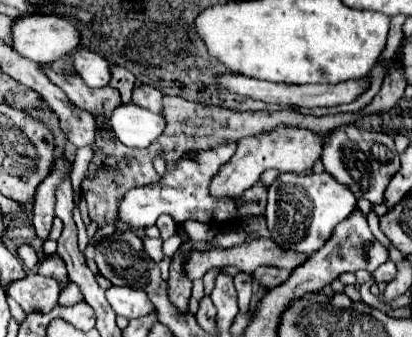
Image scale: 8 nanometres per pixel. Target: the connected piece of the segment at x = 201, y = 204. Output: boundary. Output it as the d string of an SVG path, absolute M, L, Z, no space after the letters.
M233 141L223 143L215 149L209 151L201 151L197 153L193 159L183 159L179 161L165 177L161 177L159 183L153 185L145 185L145 187L135 187L131 191L127 191L123 195L123 199L119 201L119 223L127 225L129 229L137 231L137 229L145 229L155 225L157 217L167 213L175 219L175 223L183 223L187 219L195 219L201 223L213 223L213 225L227 225L231 219L241 219L247 215L261 215L265 213L265 203L267 203L267 187L257 183L253 185L253 189L247 189L241 197L241 203L237 201L215 201L209 195L209 183L213 179L213 175L219 171L219 167L223 163L227 163L233 153L235 153L237 145Z

